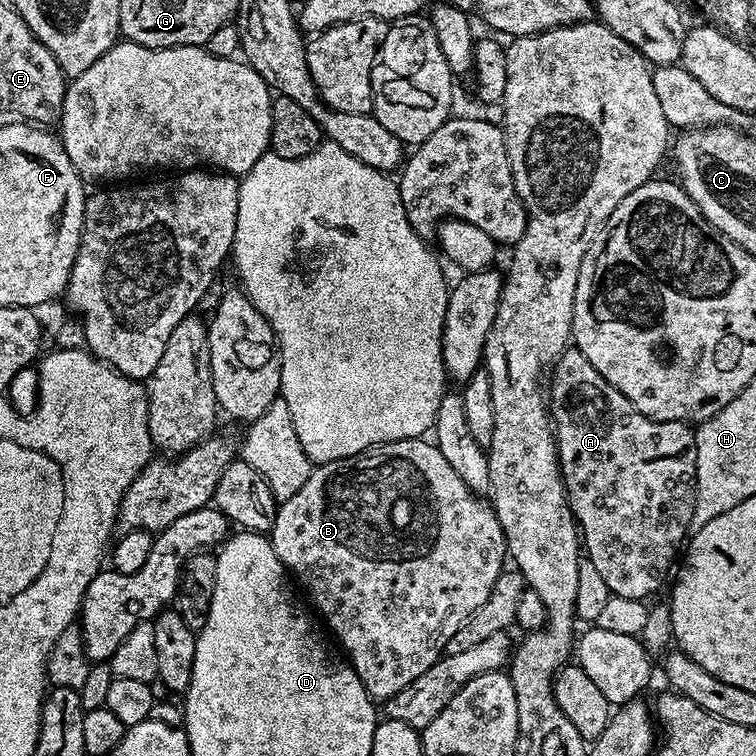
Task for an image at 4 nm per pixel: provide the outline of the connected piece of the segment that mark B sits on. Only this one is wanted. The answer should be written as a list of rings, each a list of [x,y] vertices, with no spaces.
[[[428,438],[376,444],[353,456],[315,465],[306,484],[277,507],[270,539],[285,569],[308,587],[308,592],[316,603],[315,611],[318,616],[320,611],[319,619],[327,625],[330,632],[332,627],[331,635],[340,639],[340,644],[344,647],[343,655],[358,674],[368,695],[376,702],[389,700],[391,696],[398,694],[398,690],[410,686],[414,678],[426,674],[426,670],[430,670],[430,666],[440,660],[444,655],[446,642],[450,642],[450,638],[458,634],[458,626],[462,626],[462,622],[466,622],[466,618],[470,618],[470,614],[474,614],[474,610],[478,610],[478,606],[482,606],[482,602],[490,598],[490,590],[494,590],[494,582],[498,582],[501,572],[505,571],[504,560],[508,556],[508,541],[504,539],[504,531],[491,503],[483,495],[468,489],[466,482],[458,478],[454,466],[450,466],[450,462],[442,458],[442,450],[438,450]]]

